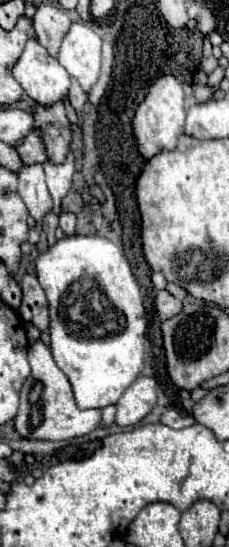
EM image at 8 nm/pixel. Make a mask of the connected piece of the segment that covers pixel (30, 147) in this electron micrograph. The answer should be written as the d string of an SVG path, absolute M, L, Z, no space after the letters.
M30 132L30 136L26 136L26 140L22 140L22 144L18 144L16 148L18 156L22 158L22 164L36 164L36 162L46 162L46 154L44 154L44 144L40 140L40 132Z

